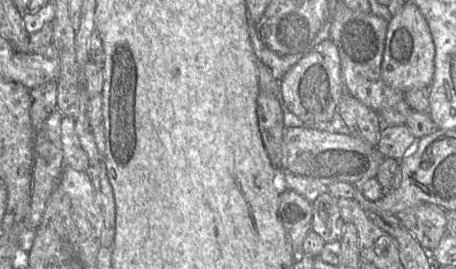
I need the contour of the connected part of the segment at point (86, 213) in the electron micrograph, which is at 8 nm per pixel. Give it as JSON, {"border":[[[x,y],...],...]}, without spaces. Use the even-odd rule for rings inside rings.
{"border":[[[65,166],[60,185],[69,195],[73,212],[87,218],[94,228],[95,238],[99,239],[103,229],[103,215],[95,199],[95,189],[87,172]]]}

